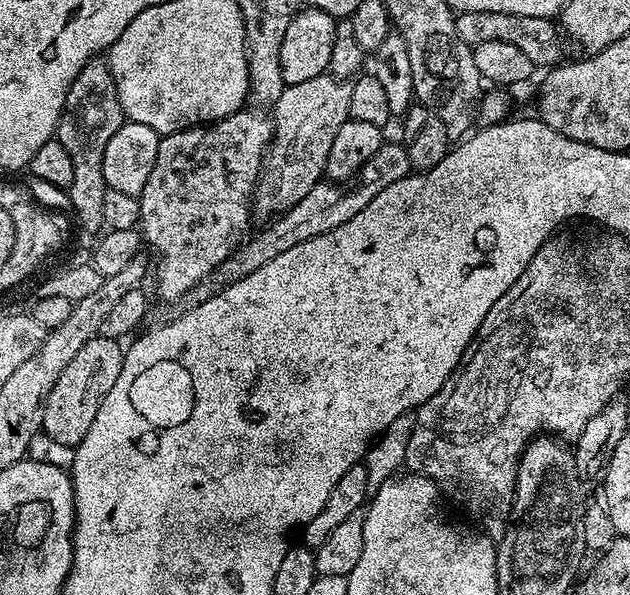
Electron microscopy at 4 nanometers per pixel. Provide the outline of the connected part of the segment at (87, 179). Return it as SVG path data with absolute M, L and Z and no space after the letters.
M95 57L84 65L84 69L80 69L80 73L76 73L76 81L72 81L68 89L68 97L64 101L64 109L56 132L60 145L64 145L64 149L68 149L72 157L72 185L68 188L68 195L71 205L74 206L73 218L76 223L78 218L79 225L86 231L103 230L104 193L108 189L104 181L104 149L108 145L108 137L112 137L112 133L116 133L116 129L120 129L123 122L122 106L118 104L118 94L109 62Z

